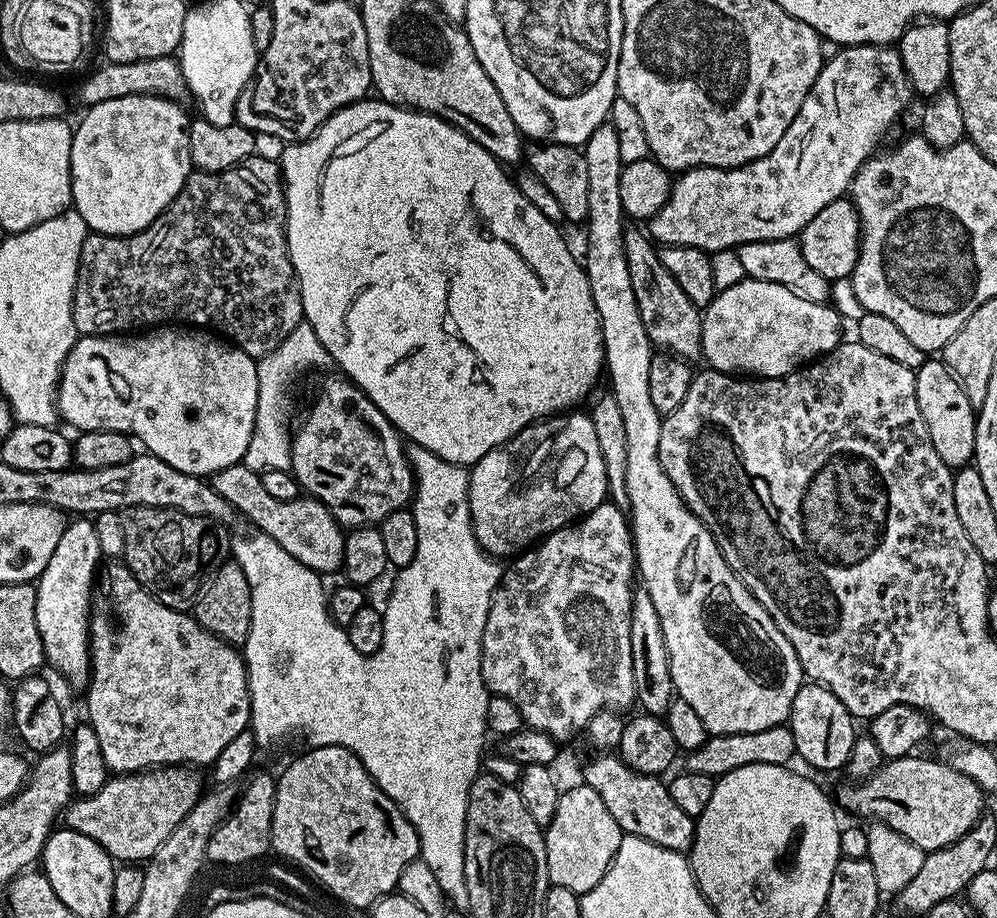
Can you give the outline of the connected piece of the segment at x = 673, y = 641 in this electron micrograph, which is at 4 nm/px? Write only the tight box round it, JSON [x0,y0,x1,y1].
[582,122,806,736]

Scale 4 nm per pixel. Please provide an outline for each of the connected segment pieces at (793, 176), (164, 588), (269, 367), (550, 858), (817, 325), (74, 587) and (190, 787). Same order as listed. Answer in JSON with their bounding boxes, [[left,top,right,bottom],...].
[[647,44,914,254],[121,506,229,609],[243,322,329,470],[544,782,626,897],[701,278,842,378],[35,518,102,689],[63,766,202,862]]

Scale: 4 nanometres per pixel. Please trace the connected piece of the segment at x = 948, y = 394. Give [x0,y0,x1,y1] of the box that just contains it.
[916,359,978,470]

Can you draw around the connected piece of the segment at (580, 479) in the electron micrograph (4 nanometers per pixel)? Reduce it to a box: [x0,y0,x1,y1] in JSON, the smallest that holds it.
[468,410,609,558]

